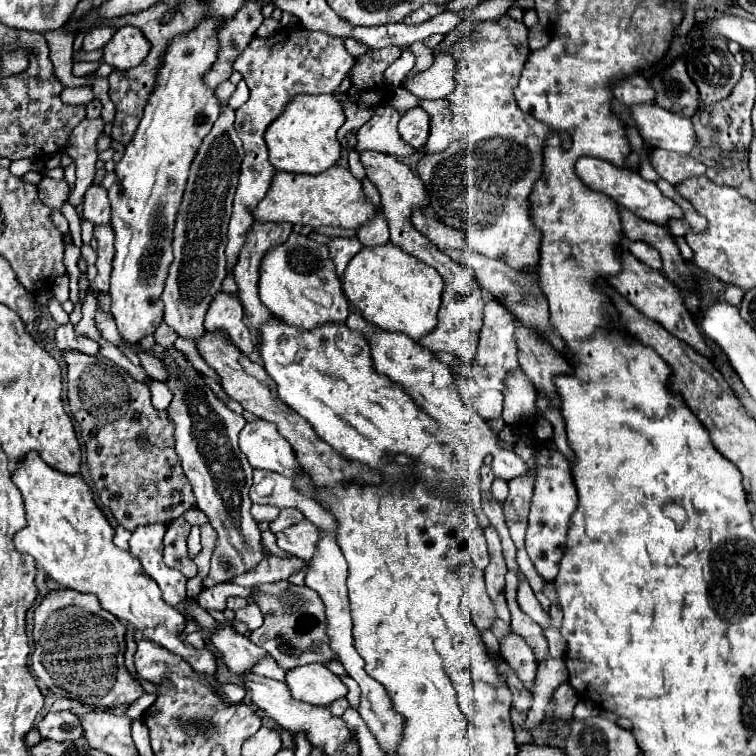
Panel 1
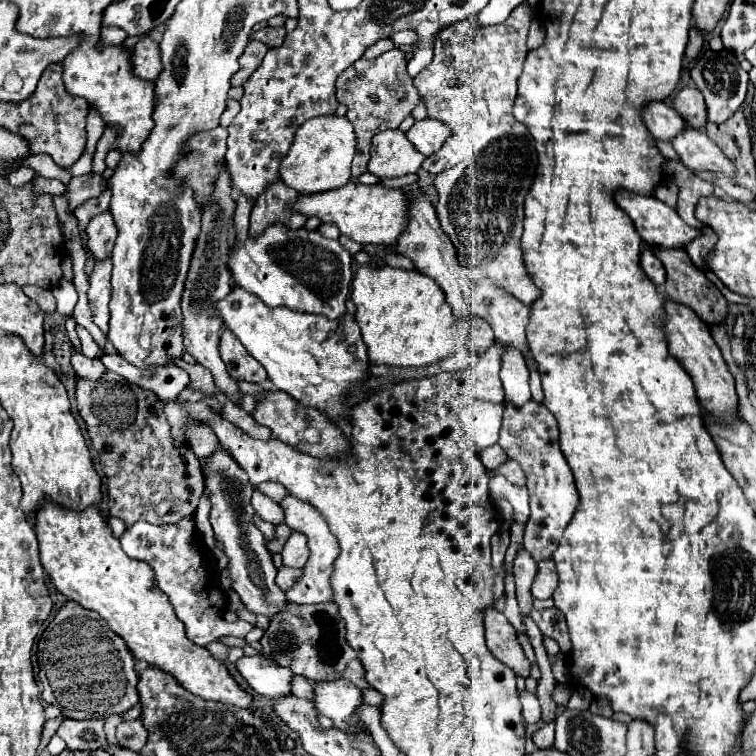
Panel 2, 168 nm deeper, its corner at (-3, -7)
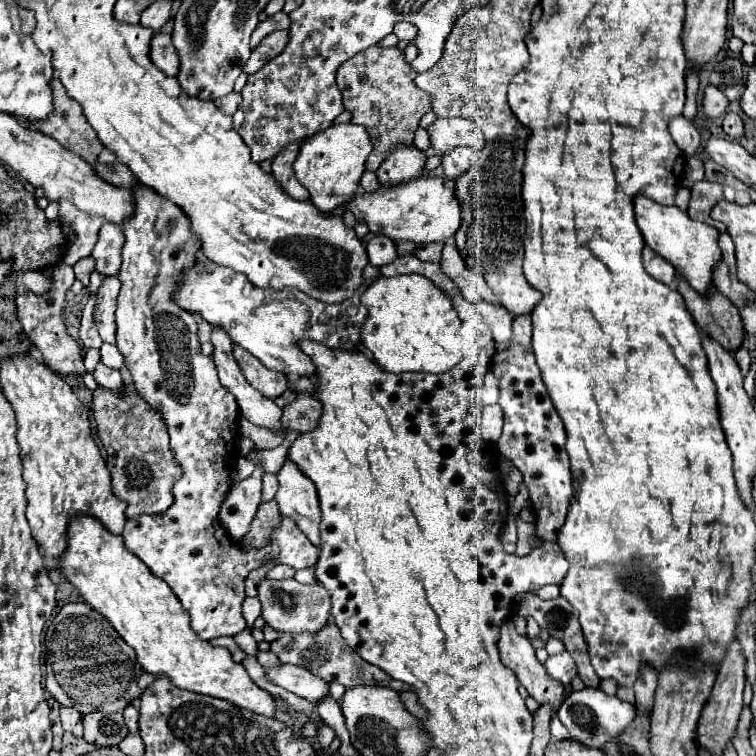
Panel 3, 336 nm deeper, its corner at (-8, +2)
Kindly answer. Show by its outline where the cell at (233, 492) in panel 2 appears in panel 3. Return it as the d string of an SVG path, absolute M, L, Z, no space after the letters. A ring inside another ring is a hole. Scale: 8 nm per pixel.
M263 578L257 584L257 598L261 600L261 616L277 632L315 632L329 620L331 598L321 584L305 586L295 580L271 580Z

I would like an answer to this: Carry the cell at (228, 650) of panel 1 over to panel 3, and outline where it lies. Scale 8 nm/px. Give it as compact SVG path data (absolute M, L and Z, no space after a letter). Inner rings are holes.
M277 664L271 668L265 668L265 676L269 682L285 688L287 692L293 692L309 702L317 702L327 696L327 682L311 674L309 670L303 670L301 666L291 666L291 664Z

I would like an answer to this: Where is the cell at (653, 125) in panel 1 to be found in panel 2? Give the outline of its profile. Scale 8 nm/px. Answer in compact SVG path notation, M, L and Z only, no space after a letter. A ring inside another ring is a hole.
M688 127L672 139L672 145L690 171L716 171L726 177L734 175L736 171L732 161L704 131Z

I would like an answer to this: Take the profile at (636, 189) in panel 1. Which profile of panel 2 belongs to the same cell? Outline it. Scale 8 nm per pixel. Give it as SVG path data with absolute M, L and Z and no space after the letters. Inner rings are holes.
M618 191L614 195L618 207L628 213L628 217L634 221L634 227L638 231L638 235L642 237L644 243L654 245L654 247L664 247L664 249L686 249L686 245L690 241L694 241L696 237L700 237L702 233L686 223L682 223L680 215L676 213L676 209L664 205L662 201L658 201L656 197L644 197L644 195L634 195L628 191Z

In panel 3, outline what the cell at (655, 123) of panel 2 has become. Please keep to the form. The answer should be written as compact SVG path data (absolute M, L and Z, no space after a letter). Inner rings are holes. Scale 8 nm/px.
M675 116L669 120L669 132L675 140L675 144L687 154L693 156L699 150L699 132L695 128L695 124L691 120L687 120L685 116Z

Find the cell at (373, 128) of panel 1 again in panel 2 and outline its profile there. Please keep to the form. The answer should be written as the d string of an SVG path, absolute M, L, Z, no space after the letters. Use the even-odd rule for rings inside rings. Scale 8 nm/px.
M400 129L382 131L374 137L368 171L374 173L380 181L388 177L402 177L408 173L416 173L424 159L426 157L414 151L414 145Z

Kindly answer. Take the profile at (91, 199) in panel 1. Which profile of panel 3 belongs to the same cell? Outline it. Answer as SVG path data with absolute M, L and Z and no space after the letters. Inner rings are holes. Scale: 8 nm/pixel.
M107 222L99 228L99 242L95 244L93 258L95 268L103 276L117 276L121 266L121 246L125 244L125 236L119 226Z

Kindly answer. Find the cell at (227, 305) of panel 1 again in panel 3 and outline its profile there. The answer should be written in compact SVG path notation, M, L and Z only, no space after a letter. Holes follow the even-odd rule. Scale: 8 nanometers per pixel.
M233 346L233 356L245 376L245 380L259 390L261 394L265 394L267 398L277 398L279 394L283 394L287 390L287 378L281 372L269 370L267 366L263 366L263 362L259 362L259 358L255 358L251 352L243 350L241 346Z

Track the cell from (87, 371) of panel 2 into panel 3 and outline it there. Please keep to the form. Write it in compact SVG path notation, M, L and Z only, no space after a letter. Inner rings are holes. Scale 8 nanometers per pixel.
M103 362L97 364L95 372L93 372L95 380L99 386L105 386L105 388L111 388L111 390L119 390L123 386L123 380L121 380L121 374L119 370L113 370L113 368L107 368L103 366Z

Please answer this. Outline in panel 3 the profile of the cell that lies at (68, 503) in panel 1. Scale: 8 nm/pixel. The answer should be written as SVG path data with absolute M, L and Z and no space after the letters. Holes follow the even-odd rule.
M87 514L71 518L67 526L67 550L59 556L59 568L85 602L101 612L121 638L133 646L143 670L167 674L177 688L223 698L239 708L273 716L273 696L261 690L241 664L233 662L227 648L215 648L193 634L189 614L173 590L159 576L151 574L151 570L125 548L123 538L111 534L97 518Z

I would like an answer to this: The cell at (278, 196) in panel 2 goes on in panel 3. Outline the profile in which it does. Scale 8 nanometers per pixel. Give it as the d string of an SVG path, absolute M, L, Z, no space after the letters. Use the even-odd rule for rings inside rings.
M299 142L289 144L281 154L277 154L277 156L273 158L273 164L271 164L271 168L273 168L271 174L273 174L273 178L279 182L279 186L281 186L289 196L293 196L293 198L299 200L299 202L309 202L311 196L307 194L307 188L303 188L303 186L299 184L299 180L297 180L295 174L293 174L293 168L291 168L297 152L299 152Z

